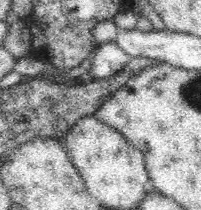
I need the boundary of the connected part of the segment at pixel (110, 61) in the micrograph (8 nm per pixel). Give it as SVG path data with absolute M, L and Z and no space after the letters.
M114 41L97 44L90 56L89 72L94 81L107 79L122 70L130 57Z

